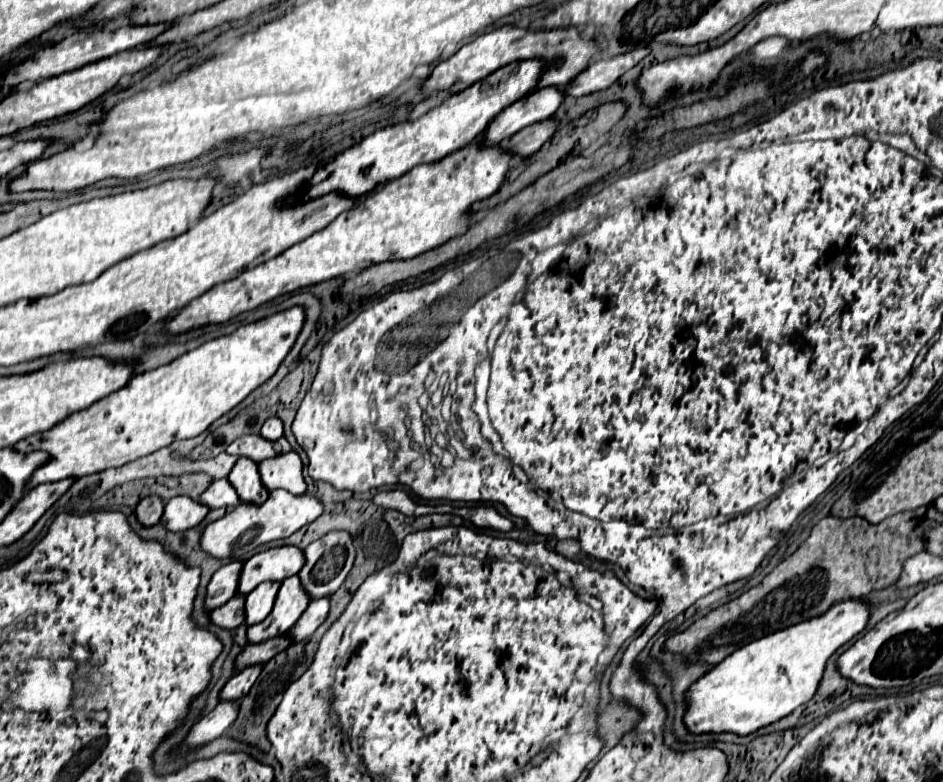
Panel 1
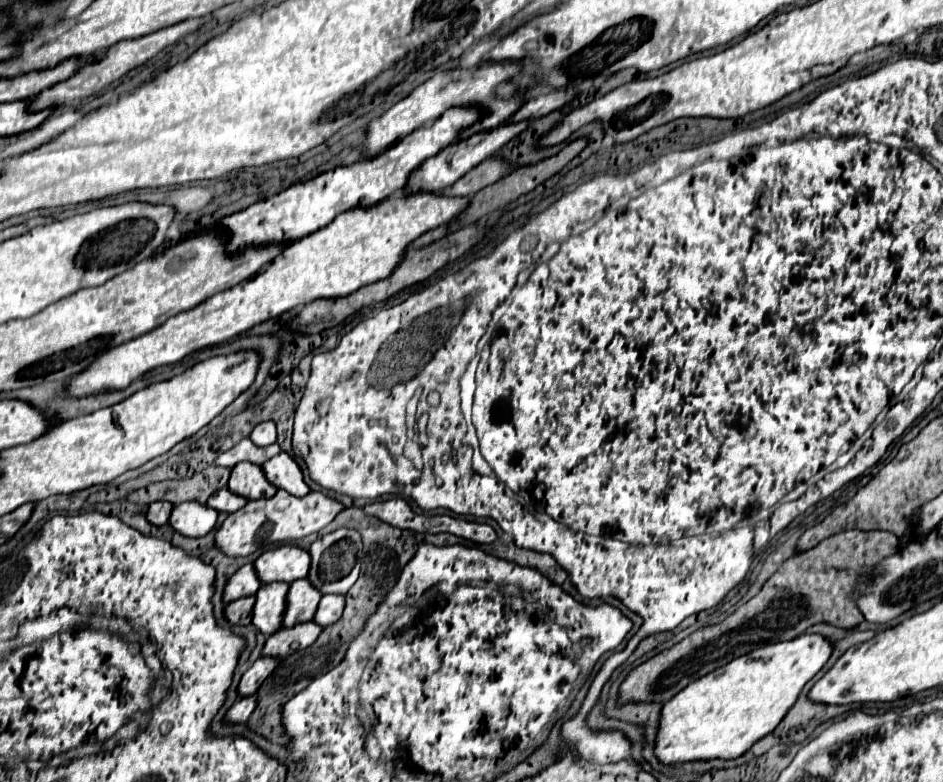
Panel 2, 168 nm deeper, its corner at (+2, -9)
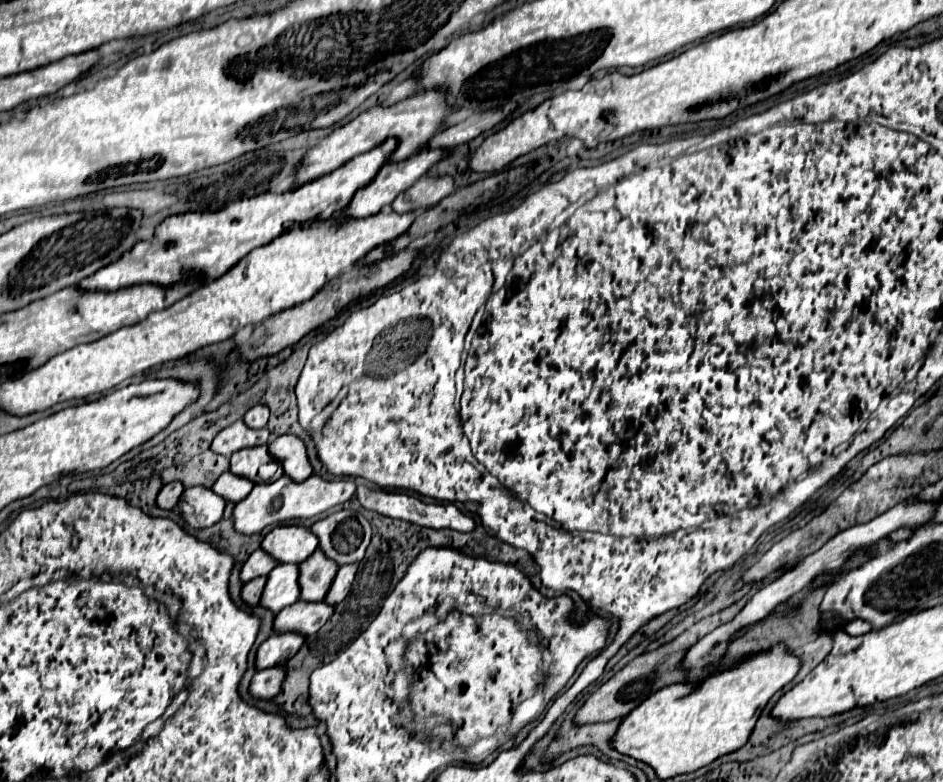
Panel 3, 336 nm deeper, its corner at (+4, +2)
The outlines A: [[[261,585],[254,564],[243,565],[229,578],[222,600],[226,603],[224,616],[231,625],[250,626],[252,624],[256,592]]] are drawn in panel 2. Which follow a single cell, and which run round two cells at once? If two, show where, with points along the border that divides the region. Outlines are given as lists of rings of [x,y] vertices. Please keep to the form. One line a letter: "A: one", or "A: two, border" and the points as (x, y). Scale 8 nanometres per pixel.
A: two, border (255, 595), (245, 595), (226, 603)

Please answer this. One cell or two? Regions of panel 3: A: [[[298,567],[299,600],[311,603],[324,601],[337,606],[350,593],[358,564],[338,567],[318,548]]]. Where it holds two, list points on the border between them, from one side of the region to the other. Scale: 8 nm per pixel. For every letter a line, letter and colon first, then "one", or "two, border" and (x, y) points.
A: two, border (339, 567), (324, 594), (323, 600)

